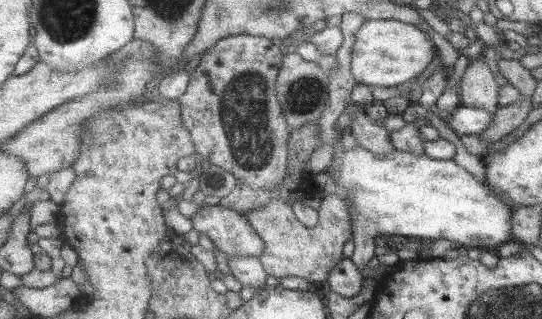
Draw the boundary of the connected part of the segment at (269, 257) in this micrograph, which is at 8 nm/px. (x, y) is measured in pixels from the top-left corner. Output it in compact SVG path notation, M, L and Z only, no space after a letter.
M322 192L322 202L318 209L318 226L308 228L300 222L292 210L293 202L274 200L266 207L248 211L258 232L263 236L267 248L261 260L270 275L278 279L286 276L300 276L308 283L327 280L332 268L343 260L344 245L353 238L353 228L345 200L337 194Z

